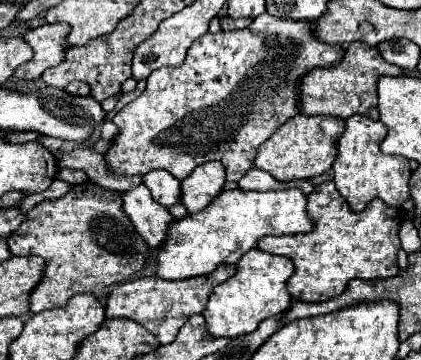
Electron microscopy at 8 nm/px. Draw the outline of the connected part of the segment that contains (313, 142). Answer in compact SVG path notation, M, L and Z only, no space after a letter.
M297 114L293 120L287 120L283 126L275 130L275 134L269 140L261 144L255 158L255 166L267 170L275 180L281 182L307 180L329 172L337 156L337 144L335 140L323 136L321 122L323 116L305 116L305 114Z

